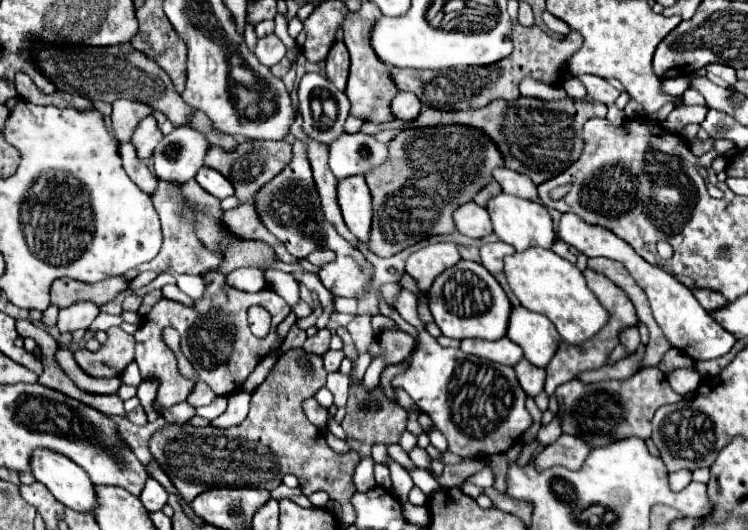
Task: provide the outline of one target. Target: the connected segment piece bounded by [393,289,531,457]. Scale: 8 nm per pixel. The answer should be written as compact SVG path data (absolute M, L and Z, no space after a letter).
M401 289L395 309L407 323L417 327L419 345L411 355L407 371L393 379L393 387L403 387L419 409L431 417L433 424L447 437L447 449L451 453L461 457L505 453L519 435L531 427L531 415L525 409L527 395L521 391L513 367L467 355L461 349L441 347L437 339L423 329L417 317L417 297L407 289Z

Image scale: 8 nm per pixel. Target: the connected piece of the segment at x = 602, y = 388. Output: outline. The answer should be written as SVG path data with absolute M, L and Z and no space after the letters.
M643 367L623 381L609 379L587 385L579 379L571 379L555 389L555 397L559 401L559 421L563 433L583 439L593 449L607 447L627 437L649 439L651 419L657 407L683 399L669 387L665 373L661 373L659 367Z

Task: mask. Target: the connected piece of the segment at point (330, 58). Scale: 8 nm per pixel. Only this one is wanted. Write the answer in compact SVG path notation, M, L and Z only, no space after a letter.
M337 41L327 55L327 79L337 89L343 91L347 83L347 75L349 75L349 51L343 41Z

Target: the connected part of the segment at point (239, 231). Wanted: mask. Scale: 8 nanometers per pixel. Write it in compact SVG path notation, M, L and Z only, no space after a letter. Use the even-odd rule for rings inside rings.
M247 201L235 209L225 211L223 219L225 219L225 223L229 223L229 231L233 231L233 235L241 235L245 239L261 239L277 251L277 257L283 263L299 263L299 259L295 259L285 249L285 245L273 233L269 233L269 229L263 225L253 201Z

